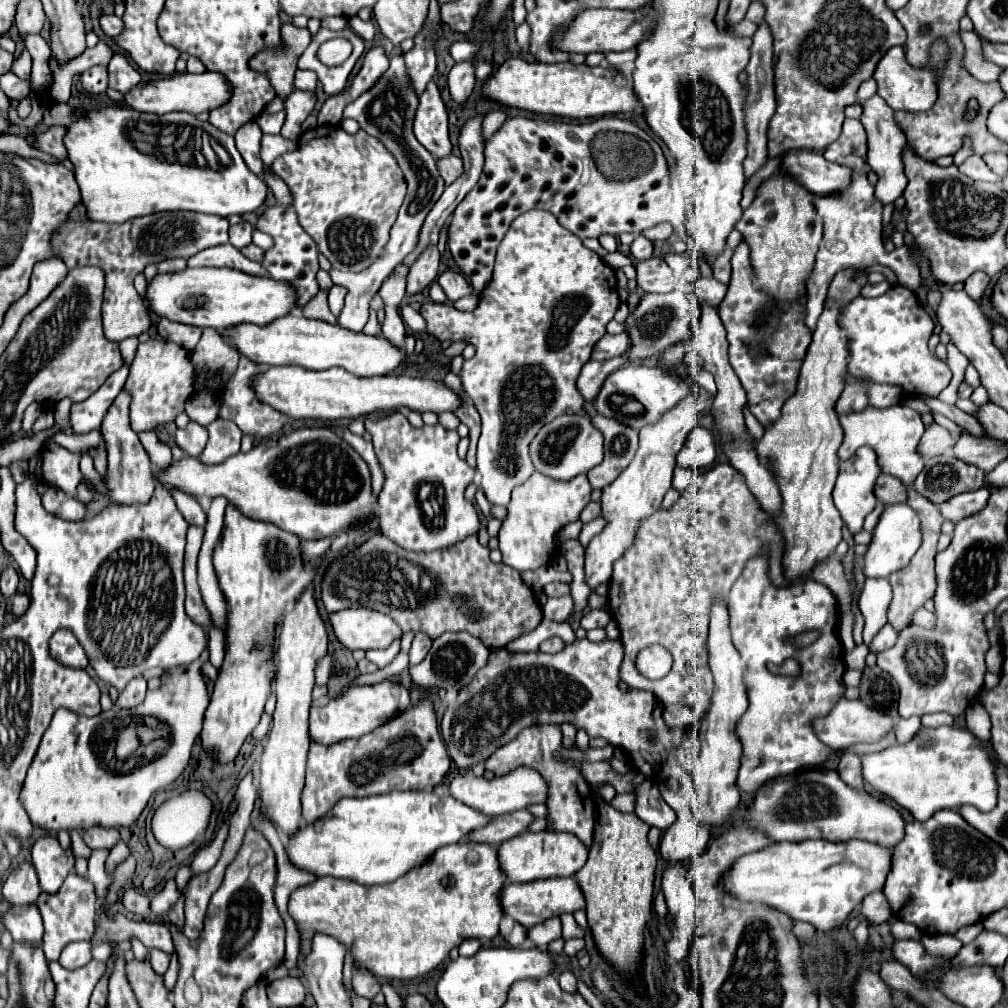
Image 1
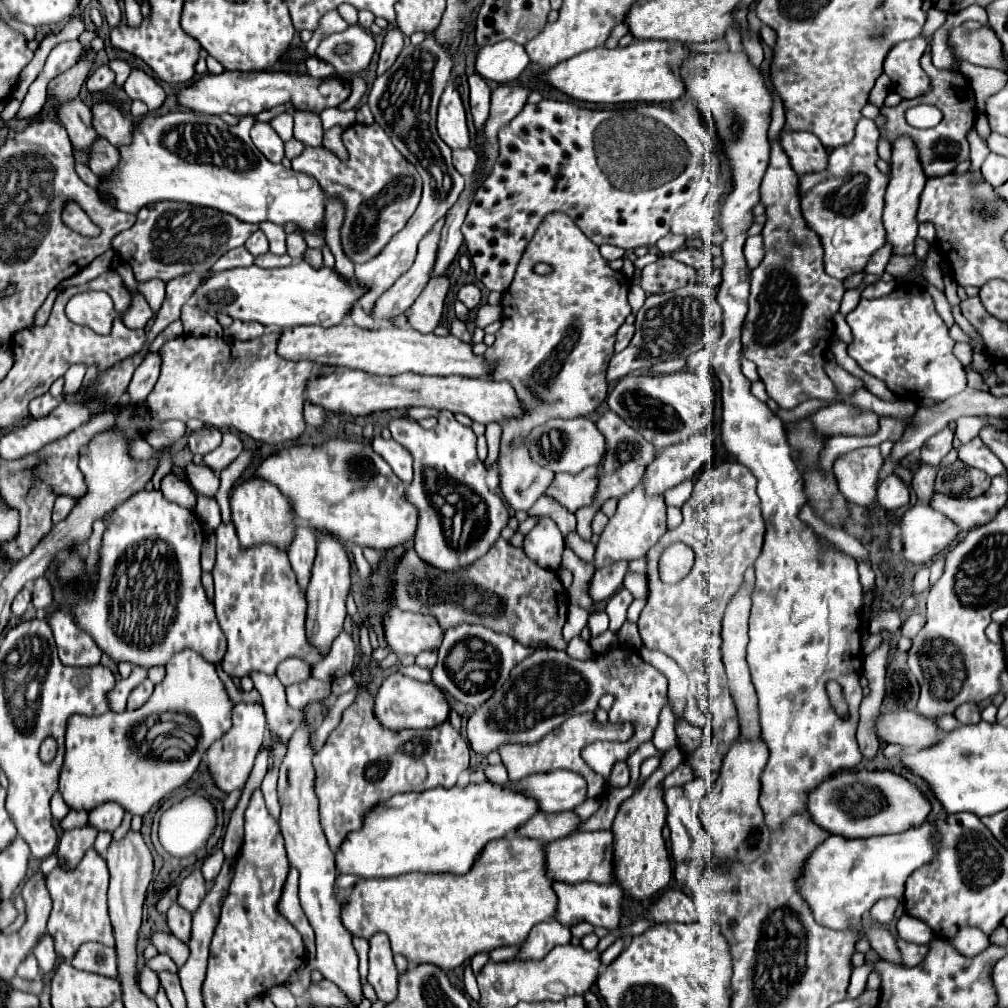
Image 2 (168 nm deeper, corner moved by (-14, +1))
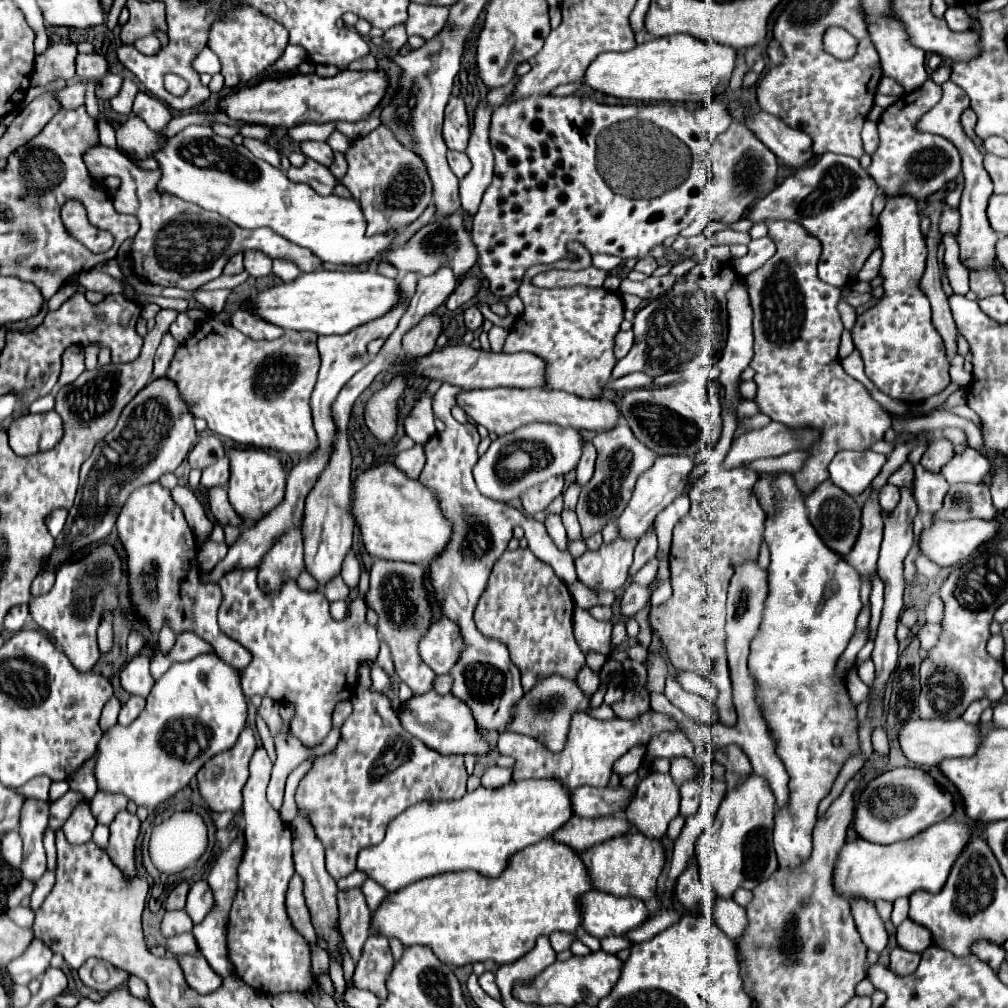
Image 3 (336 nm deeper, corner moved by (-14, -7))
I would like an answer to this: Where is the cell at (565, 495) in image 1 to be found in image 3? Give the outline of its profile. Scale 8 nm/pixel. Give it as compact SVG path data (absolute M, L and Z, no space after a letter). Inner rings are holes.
M586 442L584 446L584 454L582 454L582 460L576 468L576 484L582 488L594 474L594 460L596 460L596 450L590 442Z

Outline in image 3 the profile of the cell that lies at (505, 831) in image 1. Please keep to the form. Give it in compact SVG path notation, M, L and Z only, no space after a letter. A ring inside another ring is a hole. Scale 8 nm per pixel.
M572 816L564 826L560 826L552 834L552 840L558 840L560 844L566 844L576 852L582 852L598 842L628 832L628 828L630 824L618 816L602 816L602 818Z

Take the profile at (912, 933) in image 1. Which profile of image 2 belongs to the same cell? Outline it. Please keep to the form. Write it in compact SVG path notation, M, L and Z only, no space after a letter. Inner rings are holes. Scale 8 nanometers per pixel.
M904 914L898 920L896 928L898 928L898 936L902 940L910 940L910 942L916 942L916 944L928 944L930 938L934 938L932 928L926 922L922 922L922 920L918 920L910 914Z

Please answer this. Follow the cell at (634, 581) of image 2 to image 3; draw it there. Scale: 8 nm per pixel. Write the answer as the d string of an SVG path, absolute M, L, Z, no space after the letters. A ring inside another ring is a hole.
M652 558L648 564L644 564L636 574L634 574L634 582L636 584L650 584L652 580L654 580L654 576L656 576L656 570L658 570L658 560L656 558Z

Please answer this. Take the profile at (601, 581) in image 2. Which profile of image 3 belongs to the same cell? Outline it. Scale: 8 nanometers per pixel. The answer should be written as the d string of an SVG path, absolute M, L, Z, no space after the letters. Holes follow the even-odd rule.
M648 534L640 540L640 544L634 550L634 562L630 566L630 576L634 576L634 572L638 572L658 550L658 540L656 534Z

